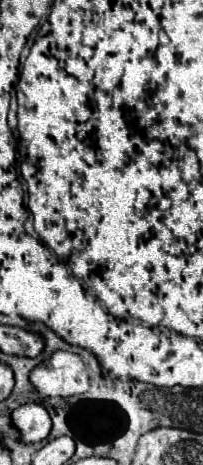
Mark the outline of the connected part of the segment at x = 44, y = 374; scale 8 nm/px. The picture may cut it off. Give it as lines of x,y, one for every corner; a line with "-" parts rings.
55,352
47,364
39,364
31,376
31,384
43,398
67,398
87,392
89,376
83,360
73,352

